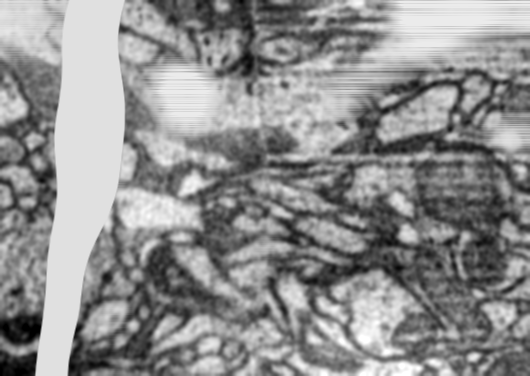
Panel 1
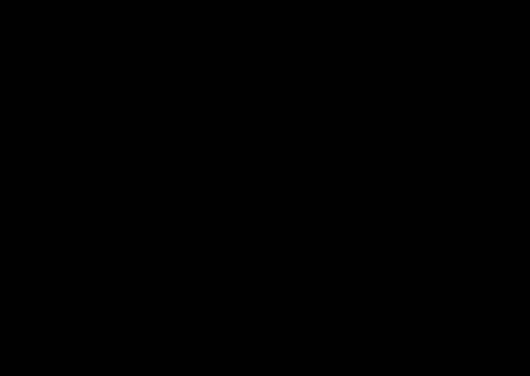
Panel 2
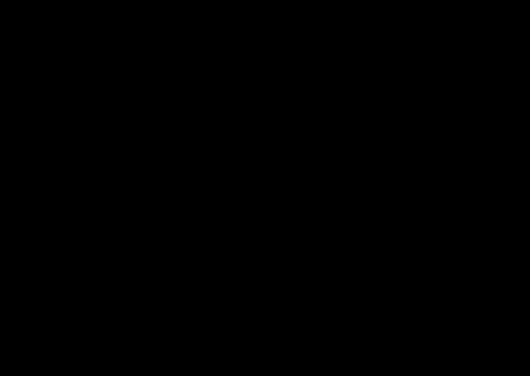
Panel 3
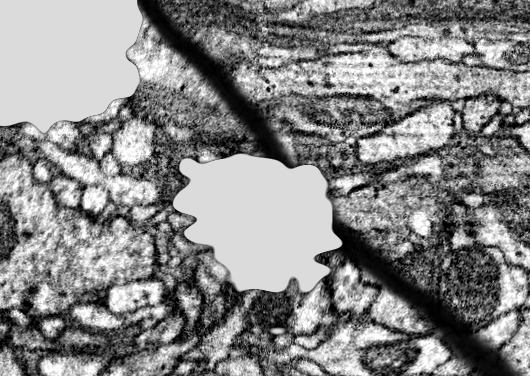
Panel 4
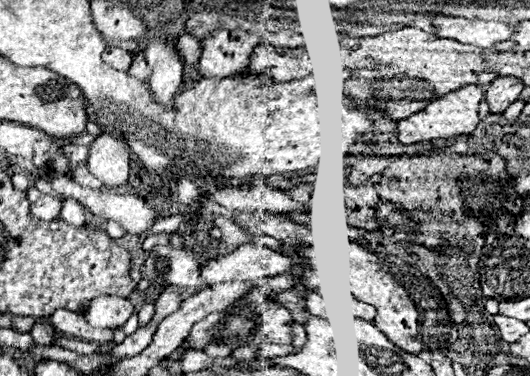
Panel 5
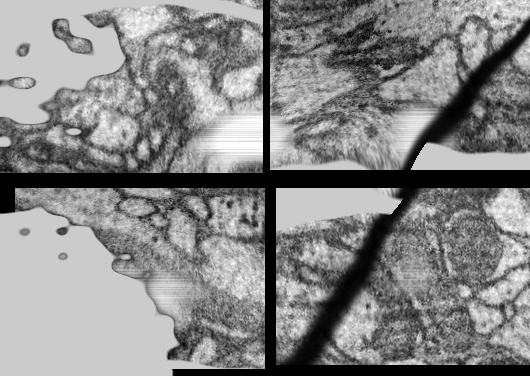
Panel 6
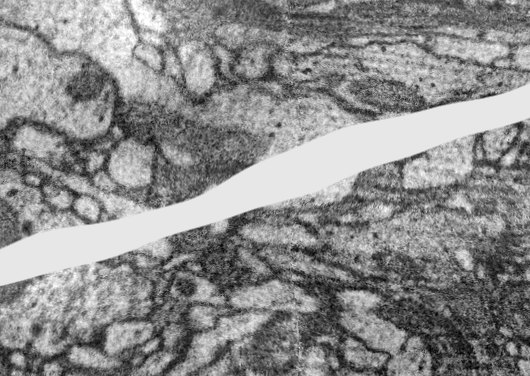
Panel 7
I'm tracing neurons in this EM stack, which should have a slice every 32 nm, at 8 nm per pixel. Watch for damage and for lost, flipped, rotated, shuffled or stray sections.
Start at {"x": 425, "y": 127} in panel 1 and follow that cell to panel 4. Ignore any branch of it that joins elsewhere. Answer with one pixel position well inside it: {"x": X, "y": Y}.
{"x": 428, "y": 129}

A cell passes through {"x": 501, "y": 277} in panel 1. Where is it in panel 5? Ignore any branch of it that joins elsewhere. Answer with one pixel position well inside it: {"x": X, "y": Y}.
{"x": 512, "y": 272}

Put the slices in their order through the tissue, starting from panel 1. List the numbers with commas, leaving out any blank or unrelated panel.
1, 6, 5, 7, 4

